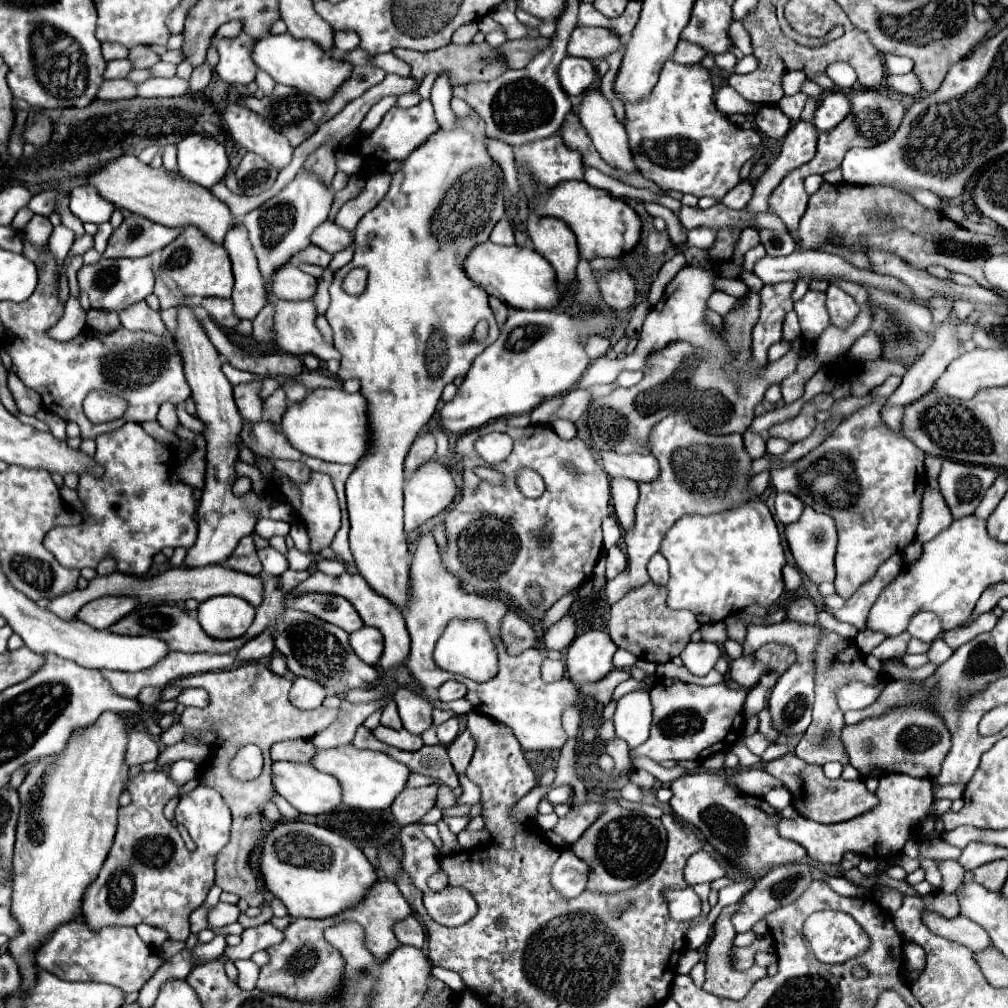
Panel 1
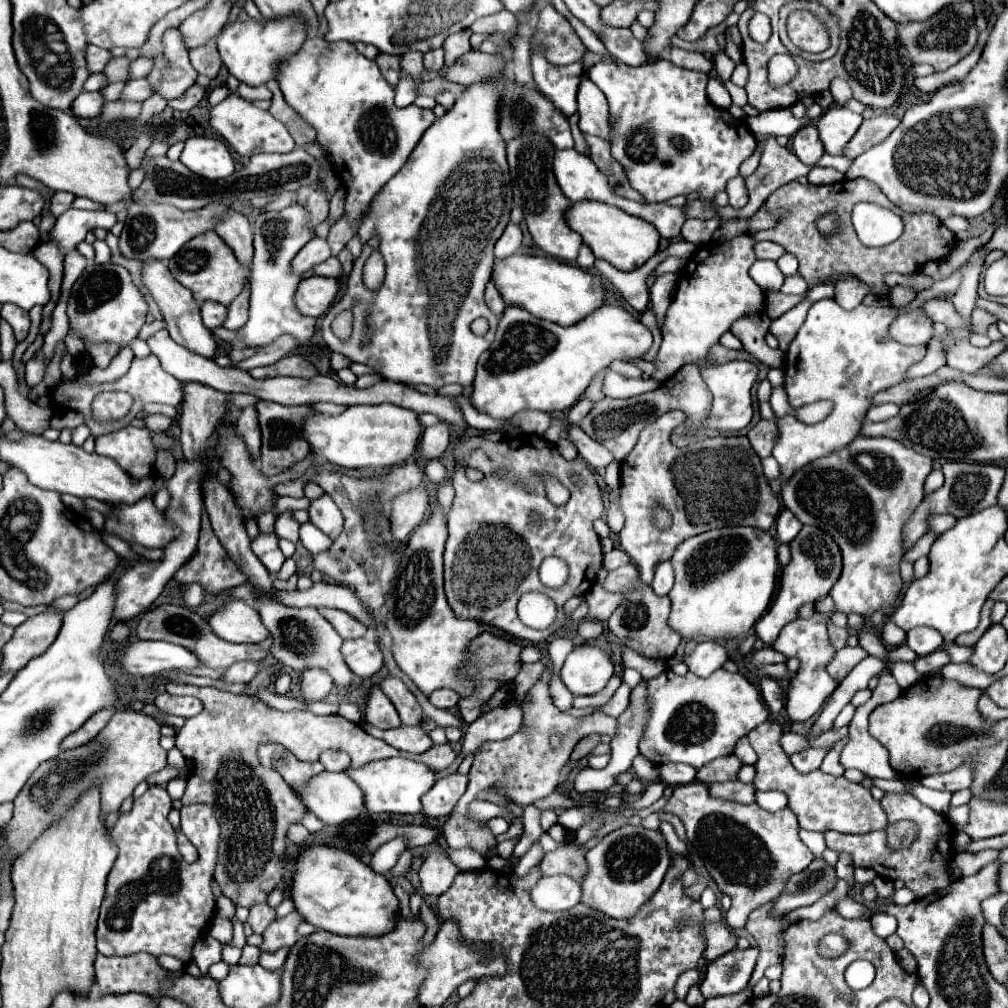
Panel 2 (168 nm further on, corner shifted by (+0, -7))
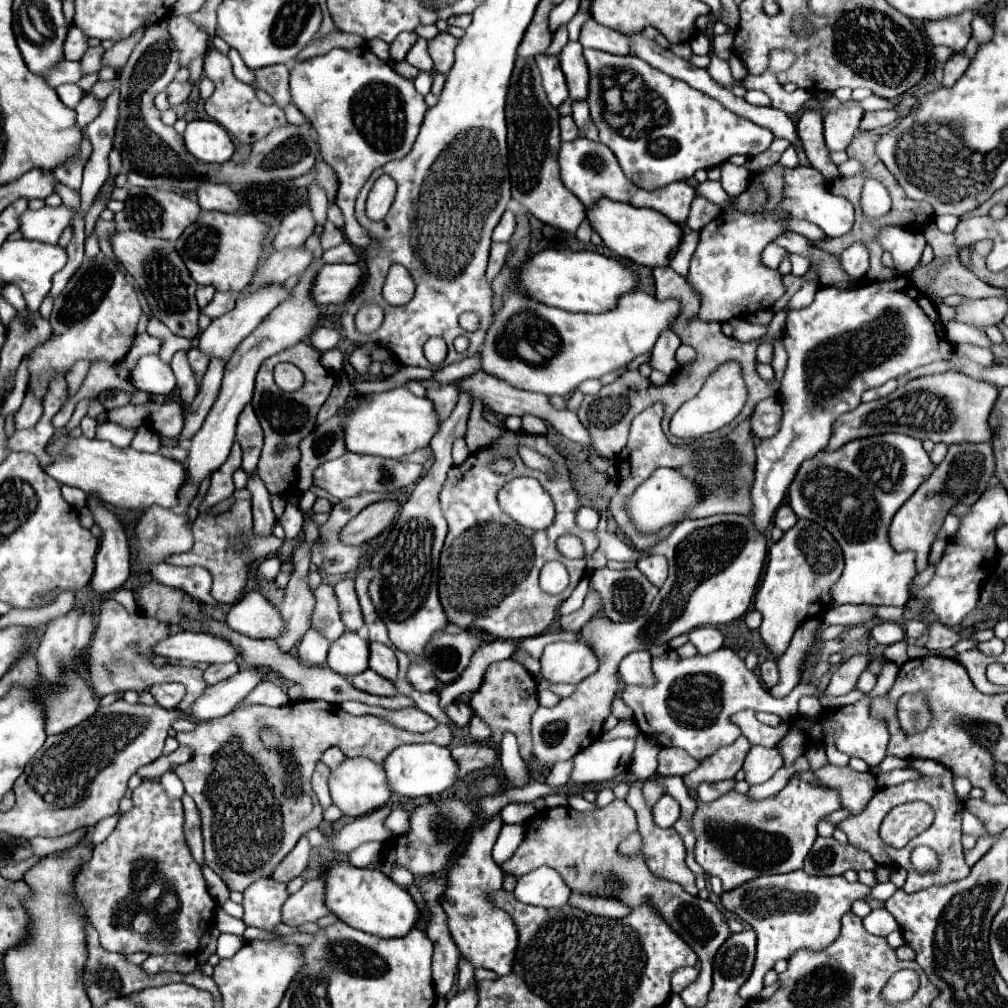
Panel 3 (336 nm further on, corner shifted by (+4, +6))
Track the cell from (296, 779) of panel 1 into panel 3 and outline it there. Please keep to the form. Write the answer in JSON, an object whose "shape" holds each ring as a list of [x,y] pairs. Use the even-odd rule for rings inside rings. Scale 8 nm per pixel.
{"shape":[[[344,758],[328,778],[332,804],[342,810],[344,816],[364,816],[376,808],[382,808],[390,800],[390,788],[382,774],[382,766],[368,758]]]}

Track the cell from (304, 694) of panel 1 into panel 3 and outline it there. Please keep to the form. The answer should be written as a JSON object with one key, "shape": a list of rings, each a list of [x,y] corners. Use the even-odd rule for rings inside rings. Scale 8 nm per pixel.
{"shape":[[[310,628],[298,646],[298,658],[306,666],[326,666],[328,648],[330,644],[326,642],[326,638]]]}

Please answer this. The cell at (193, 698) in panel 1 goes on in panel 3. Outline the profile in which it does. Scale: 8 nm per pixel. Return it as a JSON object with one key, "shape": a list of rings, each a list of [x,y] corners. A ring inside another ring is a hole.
{"shape":[[[154,684],[150,688],[150,694],[154,696],[156,704],[172,710],[186,696],[186,688],[182,684]]]}

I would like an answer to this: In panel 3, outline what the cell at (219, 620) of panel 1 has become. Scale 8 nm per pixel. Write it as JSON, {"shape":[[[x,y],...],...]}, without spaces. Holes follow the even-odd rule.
{"shape":[[[256,590],[244,592],[244,596],[230,606],[226,624],[250,638],[276,638],[284,626],[278,608],[270,606]]]}

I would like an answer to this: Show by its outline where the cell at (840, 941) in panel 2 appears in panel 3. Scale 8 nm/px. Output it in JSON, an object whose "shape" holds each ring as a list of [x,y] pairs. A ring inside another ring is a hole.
{"shape":[[[796,870],[790,874],[762,876],[746,882],[746,886],[738,886],[738,890],[722,894],[722,906],[734,912],[740,920],[748,922],[758,934],[758,950],[750,978],[738,990],[740,998],[754,1000],[764,982],[764,974],[774,966],[780,958],[790,958],[798,948],[822,950],[832,944],[840,934],[840,918],[850,910],[850,904],[858,898],[864,898],[870,892],[868,886],[854,882],[850,884],[844,876],[830,878],[814,878],[804,870]]]}

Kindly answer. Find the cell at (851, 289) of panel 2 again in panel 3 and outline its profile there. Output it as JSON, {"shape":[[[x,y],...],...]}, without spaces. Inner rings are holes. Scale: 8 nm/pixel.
{"shape":[[[862,244],[850,246],[840,254],[840,266],[852,280],[862,280],[868,272],[868,250]]]}

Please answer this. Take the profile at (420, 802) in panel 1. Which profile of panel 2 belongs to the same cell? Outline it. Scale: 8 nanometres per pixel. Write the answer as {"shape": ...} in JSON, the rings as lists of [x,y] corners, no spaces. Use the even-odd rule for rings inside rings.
{"shape":[[[450,773],[436,781],[436,785],[422,799],[422,813],[428,817],[446,817],[456,807],[458,799],[468,787],[468,775]]]}

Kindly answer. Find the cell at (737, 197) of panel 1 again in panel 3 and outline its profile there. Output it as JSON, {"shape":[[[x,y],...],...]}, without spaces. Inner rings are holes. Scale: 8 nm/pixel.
{"shape":[[[724,162],[722,166],[722,188],[730,194],[730,196],[740,196],[750,182],[750,172],[744,166],[734,166],[730,162]]]}

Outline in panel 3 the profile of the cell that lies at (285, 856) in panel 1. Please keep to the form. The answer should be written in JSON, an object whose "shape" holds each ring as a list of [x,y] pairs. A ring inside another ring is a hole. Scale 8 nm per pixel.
{"shape":[[[330,862],[322,878],[326,888],[326,896],[324,896],[326,908],[348,926],[382,938],[404,936],[416,926],[420,912],[414,900],[404,888],[394,884],[380,870],[356,868],[350,862]]]}

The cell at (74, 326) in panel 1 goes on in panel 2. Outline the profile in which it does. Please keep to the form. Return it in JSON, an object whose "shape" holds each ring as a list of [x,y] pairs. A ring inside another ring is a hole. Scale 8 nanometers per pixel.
{"shape":[[[40,349],[40,351],[36,351],[36,357],[30,359],[28,365],[26,365],[26,383],[30,387],[36,387],[42,381],[44,371],[46,371],[46,367],[44,367],[44,355],[42,355],[42,349]]]}

